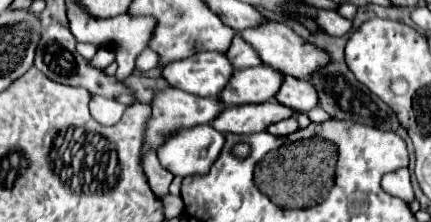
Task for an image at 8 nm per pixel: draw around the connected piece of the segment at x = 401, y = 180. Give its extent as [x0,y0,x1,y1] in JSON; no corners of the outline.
[382,168,414,202]

